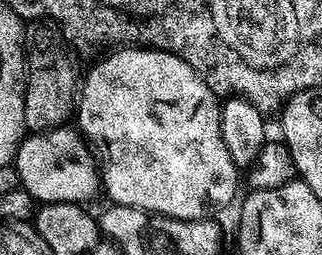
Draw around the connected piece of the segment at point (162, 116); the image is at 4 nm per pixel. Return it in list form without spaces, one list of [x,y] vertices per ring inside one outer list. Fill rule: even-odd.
[[[124,45],[119,49],[112,49],[105,59],[100,59],[88,71],[82,79],[82,86],[78,91],[78,106],[74,111],[74,123],[85,143],[92,148],[97,160],[102,163],[102,191],[108,194],[121,209],[133,207],[142,209],[152,215],[165,215],[171,219],[206,219],[215,216],[215,211],[220,211],[236,195],[236,186],[242,183],[236,174],[238,168],[236,162],[230,157],[226,149],[226,141],[222,141],[222,129],[220,128],[221,100],[206,85],[204,78],[197,73],[184,59],[172,55],[168,51],[157,51],[139,45]]]

